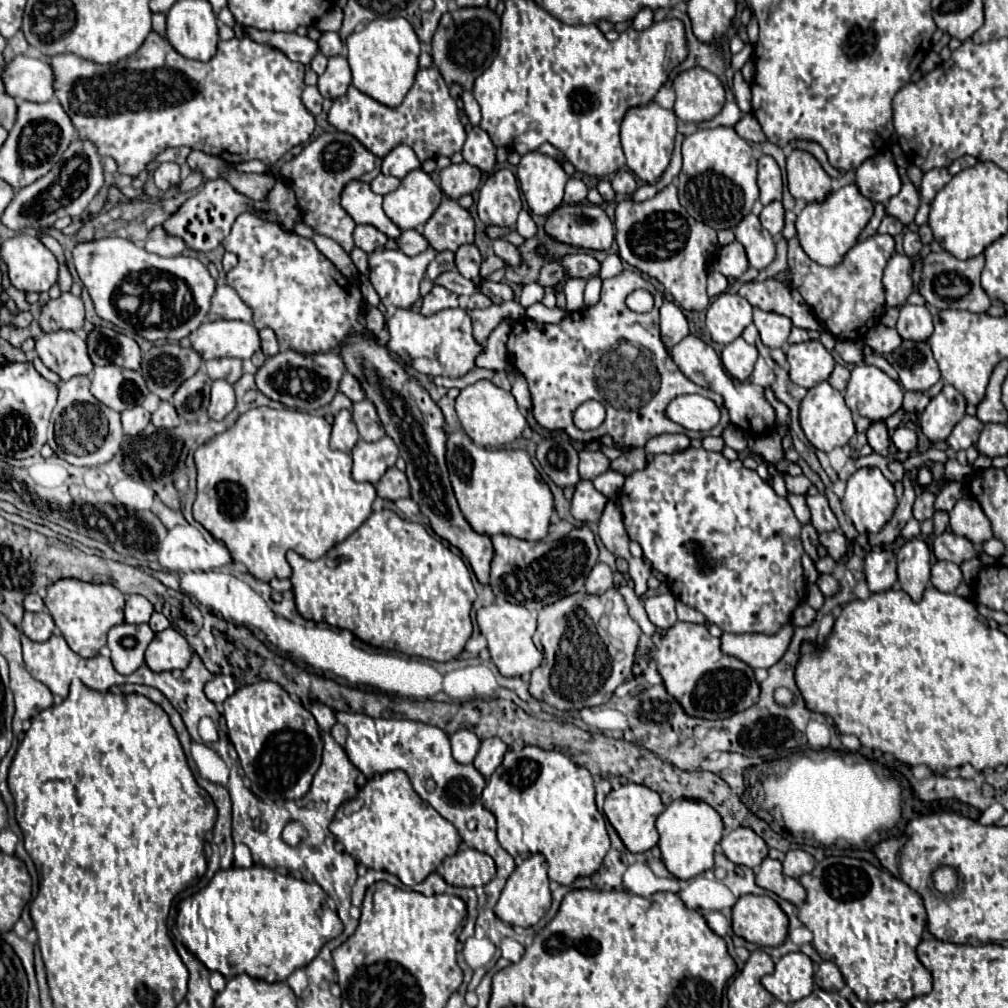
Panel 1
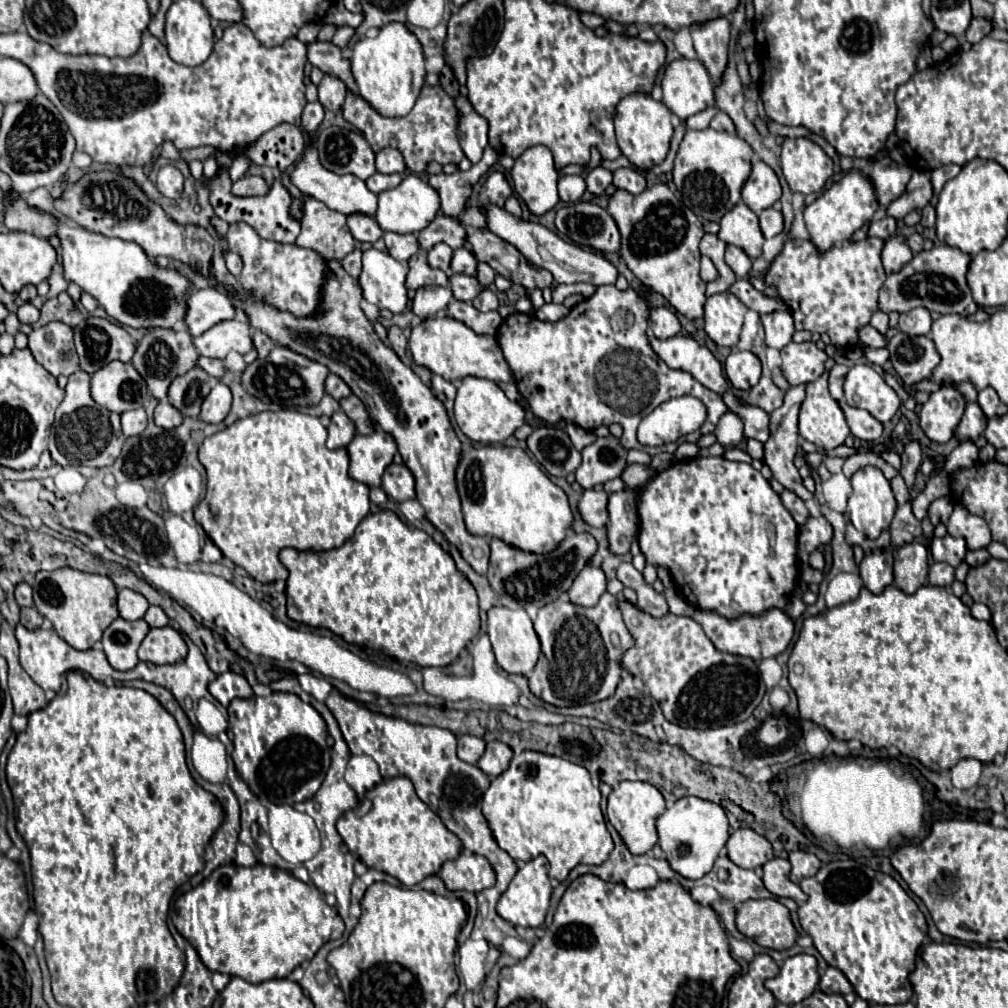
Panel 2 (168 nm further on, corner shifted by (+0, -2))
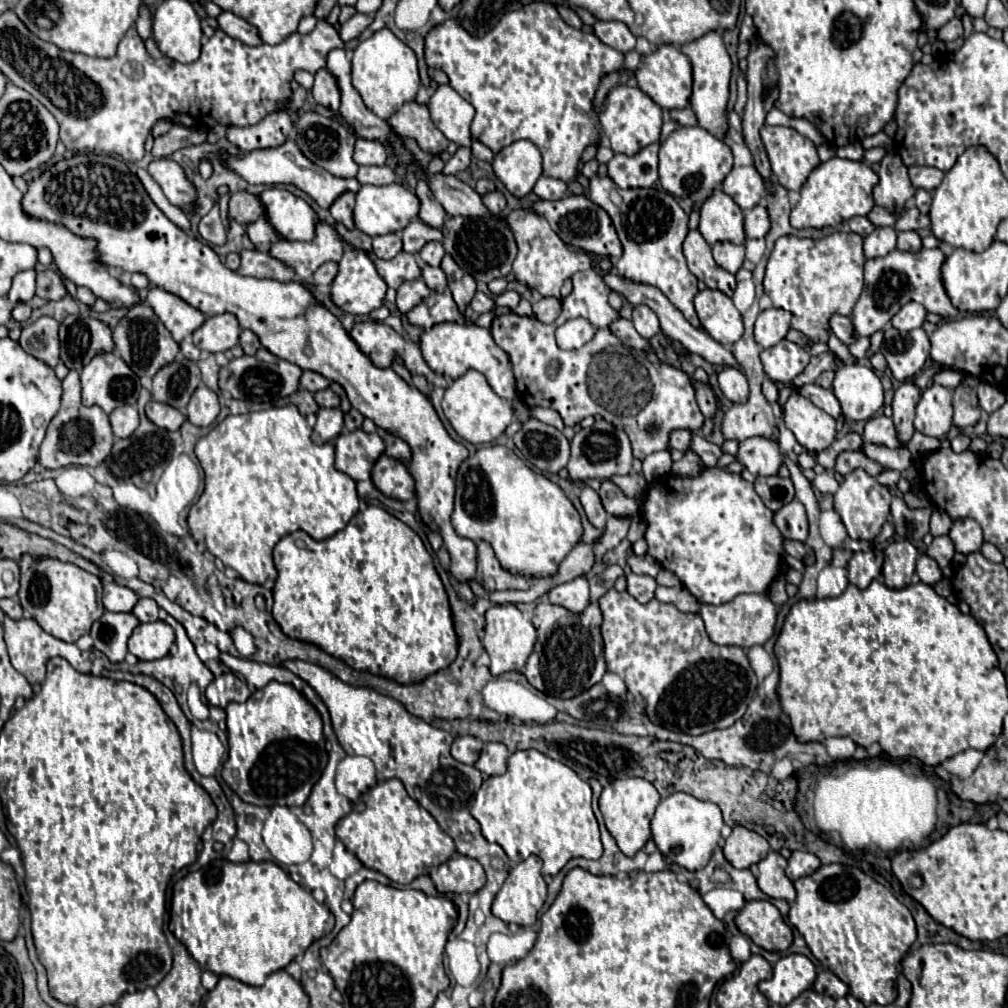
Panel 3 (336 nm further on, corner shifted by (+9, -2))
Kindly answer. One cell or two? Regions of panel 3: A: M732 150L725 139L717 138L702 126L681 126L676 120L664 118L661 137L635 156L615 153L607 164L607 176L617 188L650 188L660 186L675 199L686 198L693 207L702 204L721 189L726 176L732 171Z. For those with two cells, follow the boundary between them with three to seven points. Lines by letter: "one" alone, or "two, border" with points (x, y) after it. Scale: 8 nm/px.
A: two, border (681, 126), (674, 129), (659, 145), (658, 183)

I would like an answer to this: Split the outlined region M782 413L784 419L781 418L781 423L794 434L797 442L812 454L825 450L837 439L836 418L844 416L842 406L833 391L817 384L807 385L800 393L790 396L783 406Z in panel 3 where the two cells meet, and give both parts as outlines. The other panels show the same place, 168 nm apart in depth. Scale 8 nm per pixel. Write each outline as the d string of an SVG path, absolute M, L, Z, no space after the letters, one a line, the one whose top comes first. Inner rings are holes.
M810 384L805 386L799 394L808 398L814 405L824 410L824 412L827 412L827 414L834 419L844 416L842 406L840 402L838 402L838 398L834 396L832 390L826 390L817 384Z
M799 393L788 398L782 413L784 419L781 418L781 423L812 454L830 447L838 437L836 419Z

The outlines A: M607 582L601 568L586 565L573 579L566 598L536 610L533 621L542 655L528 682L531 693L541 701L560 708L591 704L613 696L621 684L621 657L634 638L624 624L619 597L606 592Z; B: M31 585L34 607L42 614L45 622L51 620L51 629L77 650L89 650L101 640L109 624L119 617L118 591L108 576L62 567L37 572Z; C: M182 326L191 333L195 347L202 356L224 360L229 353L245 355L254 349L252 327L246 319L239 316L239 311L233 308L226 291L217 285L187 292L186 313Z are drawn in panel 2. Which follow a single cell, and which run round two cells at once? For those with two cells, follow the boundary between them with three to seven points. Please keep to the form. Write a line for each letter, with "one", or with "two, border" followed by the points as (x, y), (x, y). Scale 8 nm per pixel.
A: two, border (605, 591), (595, 604), (589, 606), (578, 605), (566, 598)
B: one
C: two, border (238, 316), (223, 319), (193, 337)

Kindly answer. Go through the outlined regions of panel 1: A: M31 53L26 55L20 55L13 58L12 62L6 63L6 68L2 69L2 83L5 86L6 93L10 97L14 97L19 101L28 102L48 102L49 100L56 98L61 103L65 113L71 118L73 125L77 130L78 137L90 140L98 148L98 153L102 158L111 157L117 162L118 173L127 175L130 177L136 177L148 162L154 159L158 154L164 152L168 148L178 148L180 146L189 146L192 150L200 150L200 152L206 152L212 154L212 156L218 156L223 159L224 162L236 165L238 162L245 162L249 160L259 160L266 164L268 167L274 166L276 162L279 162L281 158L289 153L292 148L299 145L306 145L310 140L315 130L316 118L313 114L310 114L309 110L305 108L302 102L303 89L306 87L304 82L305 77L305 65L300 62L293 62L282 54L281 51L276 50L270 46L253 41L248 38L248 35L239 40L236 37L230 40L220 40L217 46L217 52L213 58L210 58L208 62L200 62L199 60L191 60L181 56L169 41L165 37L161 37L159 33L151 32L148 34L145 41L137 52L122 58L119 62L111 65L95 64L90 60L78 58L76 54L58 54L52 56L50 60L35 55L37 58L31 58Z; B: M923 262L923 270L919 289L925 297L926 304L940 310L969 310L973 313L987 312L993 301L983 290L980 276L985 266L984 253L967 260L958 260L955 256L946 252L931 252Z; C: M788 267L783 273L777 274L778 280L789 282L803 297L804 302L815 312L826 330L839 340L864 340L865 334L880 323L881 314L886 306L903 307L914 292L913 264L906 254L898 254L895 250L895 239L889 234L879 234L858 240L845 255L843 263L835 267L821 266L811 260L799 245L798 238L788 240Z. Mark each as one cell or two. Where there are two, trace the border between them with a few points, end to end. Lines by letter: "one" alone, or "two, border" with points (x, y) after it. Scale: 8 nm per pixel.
A: two, border (49, 60), (53, 72), (54, 94), (56, 96)
B: one
C: two, border (895, 252), (886, 262), (882, 273), (881, 281), (886, 305)

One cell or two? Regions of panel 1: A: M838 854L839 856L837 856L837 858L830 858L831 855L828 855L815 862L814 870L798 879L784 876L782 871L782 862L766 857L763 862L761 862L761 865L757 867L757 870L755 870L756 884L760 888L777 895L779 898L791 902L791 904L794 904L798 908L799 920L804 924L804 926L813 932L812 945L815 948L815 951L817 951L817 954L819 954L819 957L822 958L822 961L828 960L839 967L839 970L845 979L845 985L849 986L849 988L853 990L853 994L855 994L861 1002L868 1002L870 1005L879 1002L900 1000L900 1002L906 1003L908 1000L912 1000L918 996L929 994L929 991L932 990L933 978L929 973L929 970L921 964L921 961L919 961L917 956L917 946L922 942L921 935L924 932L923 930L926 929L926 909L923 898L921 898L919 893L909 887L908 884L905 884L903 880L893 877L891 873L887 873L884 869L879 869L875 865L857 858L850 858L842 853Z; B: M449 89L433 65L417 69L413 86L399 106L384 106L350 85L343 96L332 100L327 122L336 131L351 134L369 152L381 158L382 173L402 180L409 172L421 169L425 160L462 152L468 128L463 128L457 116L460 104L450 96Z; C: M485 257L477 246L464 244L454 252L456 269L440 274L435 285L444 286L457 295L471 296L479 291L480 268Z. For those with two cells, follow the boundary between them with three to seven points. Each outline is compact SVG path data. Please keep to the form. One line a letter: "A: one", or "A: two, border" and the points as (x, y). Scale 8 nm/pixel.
A: two, border (798, 879), (805, 891), (804, 901), (798, 909)
B: two, border (381, 158), (393, 147), (405, 144), (422, 162)
C: two, border (455, 269), (463, 277), (478, 281)

